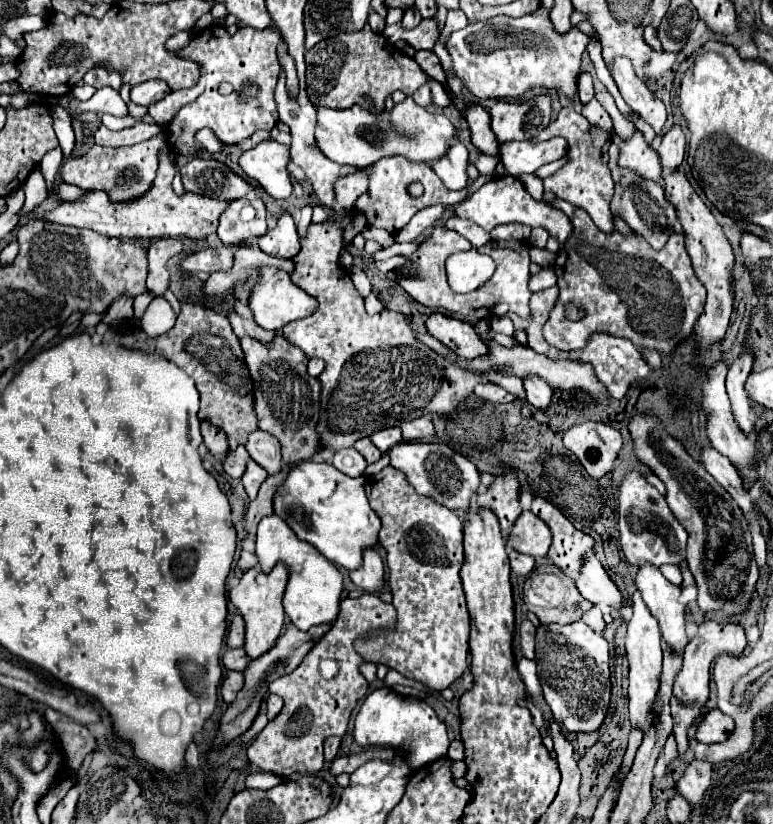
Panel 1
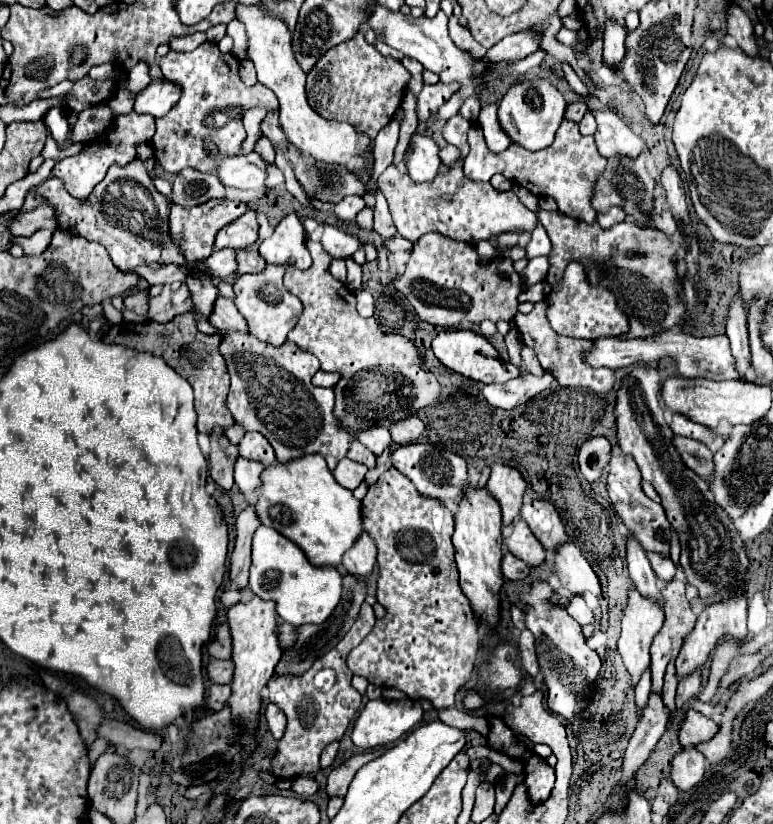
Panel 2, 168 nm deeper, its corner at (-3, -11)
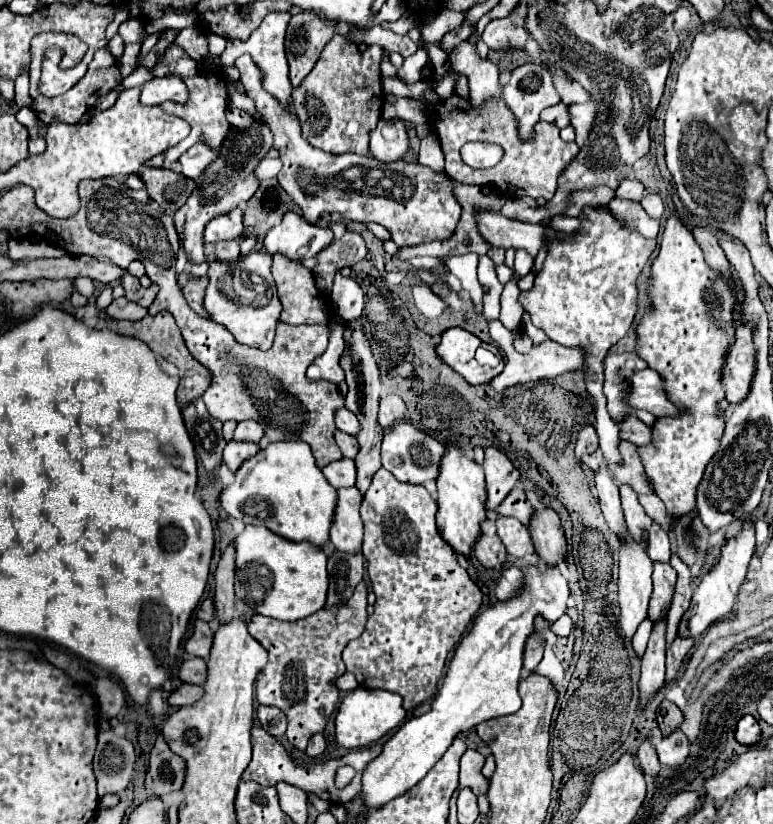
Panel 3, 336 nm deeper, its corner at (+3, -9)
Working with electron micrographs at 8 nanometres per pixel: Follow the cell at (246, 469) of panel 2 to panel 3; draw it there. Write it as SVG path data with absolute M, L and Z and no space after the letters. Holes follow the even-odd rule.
M228 442L226 448L224 448L224 464L236 472L236 468L242 466L242 462L246 458L252 458L256 456L256 452L260 452L258 444L252 444L252 442Z

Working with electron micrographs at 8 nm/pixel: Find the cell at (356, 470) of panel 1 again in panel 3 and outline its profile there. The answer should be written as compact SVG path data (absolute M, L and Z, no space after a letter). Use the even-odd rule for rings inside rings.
M348 458L336 460L336 462L328 464L326 468L322 468L322 472L334 488L344 488L344 486L356 484L356 464L354 464L354 460L348 460Z

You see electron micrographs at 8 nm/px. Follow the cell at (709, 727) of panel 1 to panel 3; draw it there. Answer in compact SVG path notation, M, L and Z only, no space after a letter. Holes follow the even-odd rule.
M664 700L664 702L660 704L660 708L658 708L660 732L662 732L664 736L666 736L666 734L672 734L682 722L684 722L684 712L682 712L676 704Z

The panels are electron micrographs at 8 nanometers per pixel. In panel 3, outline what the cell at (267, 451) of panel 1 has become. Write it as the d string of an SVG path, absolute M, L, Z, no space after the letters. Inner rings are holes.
M238 422L236 432L234 432L234 440L236 442L254 442L258 444L262 438L262 426L258 422Z

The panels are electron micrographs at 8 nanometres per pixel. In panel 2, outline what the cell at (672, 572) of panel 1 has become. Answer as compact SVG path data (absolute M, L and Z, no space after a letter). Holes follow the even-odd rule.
M648 552L648 560L650 560L650 564L652 564L652 568L654 568L654 572L656 572L656 576L658 576L660 580L668 582L668 580L674 578L676 566L674 566L674 562L670 560L670 556L662 556L662 554L658 554L658 552Z

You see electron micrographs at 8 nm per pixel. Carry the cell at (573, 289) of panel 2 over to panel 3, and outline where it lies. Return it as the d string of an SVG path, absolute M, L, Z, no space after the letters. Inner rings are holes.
M584 208L580 214L582 226L574 240L554 240L548 248L542 272L536 274L534 288L520 294L524 310L530 312L532 324L542 328L550 340L564 346L582 346L588 350L586 362L586 390L592 398L596 422L594 428L600 438L600 450L608 466L620 466L620 428L606 412L602 394L604 356L632 326L638 308L638 276L656 248L656 240L644 238L638 232L624 228L610 212L598 208Z

